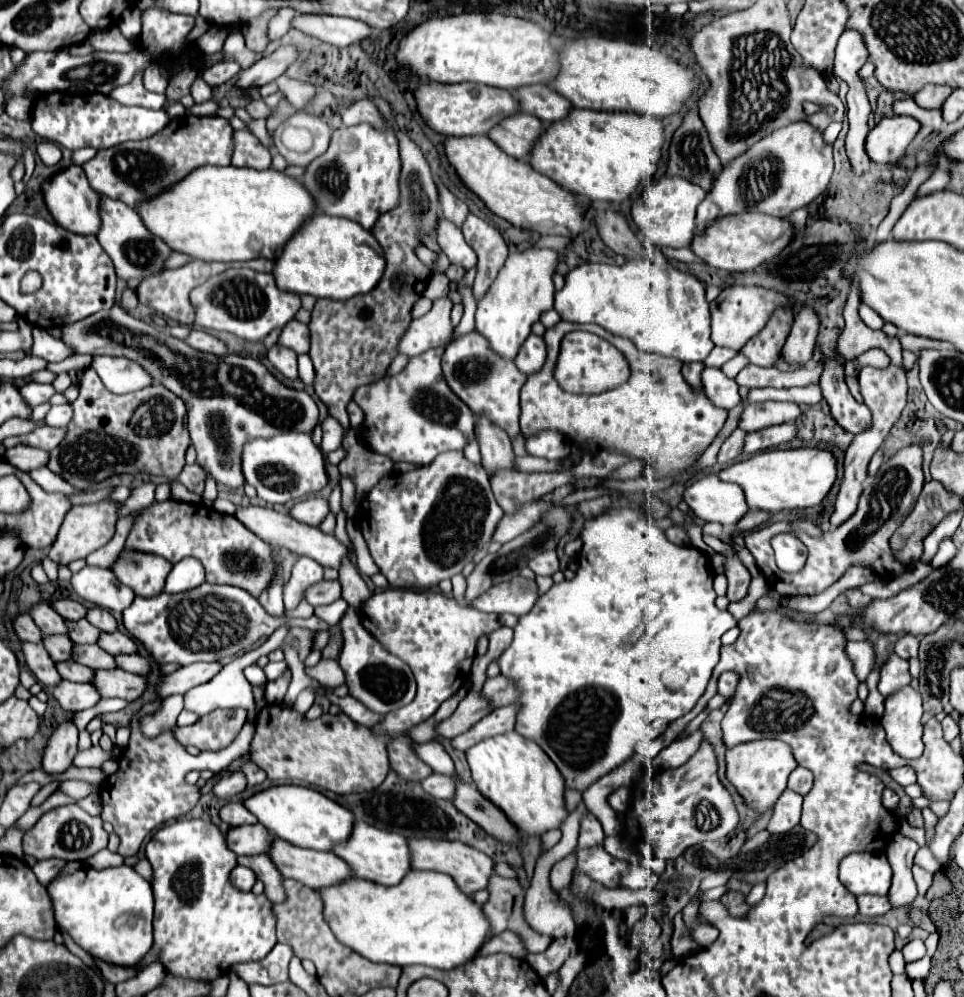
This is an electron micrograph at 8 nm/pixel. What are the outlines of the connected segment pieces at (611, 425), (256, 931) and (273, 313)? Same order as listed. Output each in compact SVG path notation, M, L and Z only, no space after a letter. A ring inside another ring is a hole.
M559 321L555 327L547 329L543 337L547 343L547 363L539 373L527 377L527 383L521 389L521 433L525 437L541 429L557 429L567 439L579 443L595 443L599 449L617 449L633 459L645 459L647 479L691 479L689 469L721 431L723 423L727 421L727 411L713 407L703 395L703 389L689 389L687 381L681 375L681 361L639 351L633 341L613 335L599 325L577 325L569 321ZM577 329L607 339L625 355L631 375L623 385L611 391L603 391L599 395L575 395L563 391L555 383L555 353L559 353L561 339L569 331Z
M181 819L165 825L151 837L145 853L153 867L155 943L137 969L159 959L173 975L213 981L231 965L259 961L275 947L273 903L263 893L255 895L231 885L229 873L237 865L237 855L225 845L225 835L215 823Z
M227 269L221 275L207 279L203 285L191 291L191 303L195 307L195 327L227 331L245 341L263 341L273 329L283 329L289 321L295 319L295 313L301 309L301 297L295 293L281 291L271 273L257 273L253 269Z

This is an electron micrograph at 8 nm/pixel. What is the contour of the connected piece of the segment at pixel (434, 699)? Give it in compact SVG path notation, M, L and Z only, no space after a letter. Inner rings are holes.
M387 589L375 593L361 607L361 623L389 653L401 657L417 677L417 697L409 705L387 713L375 731L395 735L395 739L387 745L391 769L409 781L423 781L433 771L421 759L417 759L415 753L411 753L411 741L403 737L403 733L431 717L445 699L449 699L469 681L477 639L481 635L489 635L501 625L515 627L517 617L507 613L483 613L469 605L459 605L453 597L445 597L437 591Z

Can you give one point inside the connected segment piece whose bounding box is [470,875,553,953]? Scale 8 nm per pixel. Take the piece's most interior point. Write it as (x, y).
(504, 909)

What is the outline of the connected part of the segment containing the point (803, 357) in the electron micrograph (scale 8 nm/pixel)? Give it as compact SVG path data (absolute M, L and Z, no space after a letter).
M801 305L801 309L795 311L793 329L783 345L783 355L791 365L805 365L813 357L815 339L819 333L819 315L813 313L813 309L807 309L807 305Z

